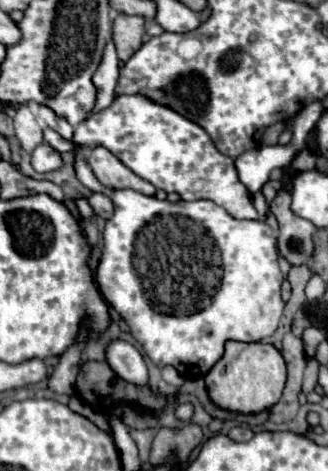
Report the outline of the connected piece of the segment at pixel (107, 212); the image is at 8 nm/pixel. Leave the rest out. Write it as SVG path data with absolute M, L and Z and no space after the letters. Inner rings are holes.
M93 192L93 194L89 196L89 204L91 204L91 208L95 210L97 216L101 216L101 218L105 218L105 220L111 218L111 214L113 214L113 202L111 202L109 196Z

